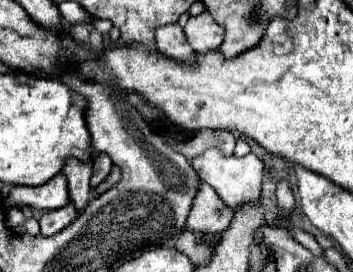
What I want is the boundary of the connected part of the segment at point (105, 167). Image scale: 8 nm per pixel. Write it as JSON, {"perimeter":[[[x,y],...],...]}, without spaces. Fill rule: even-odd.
{"perimeter":[[[99,154],[93,160],[93,180],[91,180],[93,188],[99,186],[107,178],[107,174],[111,172],[111,166],[113,166],[113,162],[111,162],[111,158],[107,154]]]}

